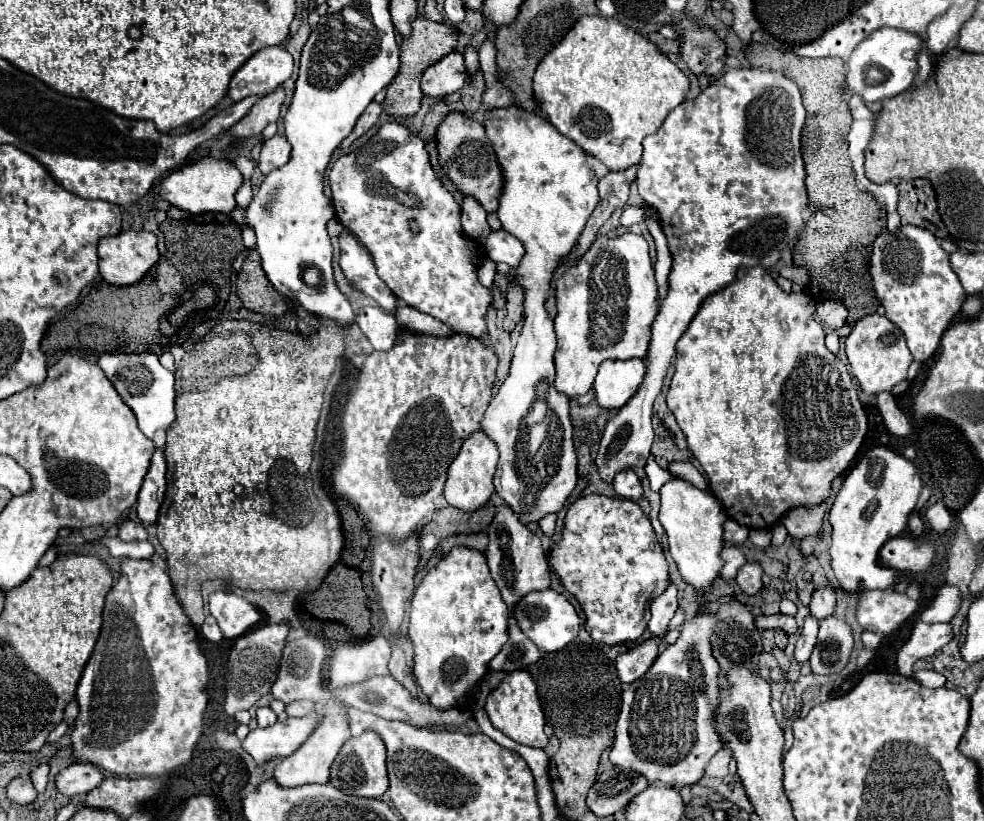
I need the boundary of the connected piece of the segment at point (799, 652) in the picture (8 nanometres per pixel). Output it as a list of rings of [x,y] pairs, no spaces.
[[[807,616],[805,626],[801,630],[801,636],[795,644],[795,660],[799,662],[799,666],[803,666],[809,660],[809,656],[817,644],[817,630],[819,630],[819,622],[813,620],[811,616]]]

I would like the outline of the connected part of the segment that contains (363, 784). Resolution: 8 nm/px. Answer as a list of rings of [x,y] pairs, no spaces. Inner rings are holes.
[[[363,732],[357,738],[349,738],[339,750],[339,758],[335,758],[335,762],[331,764],[329,784],[337,786],[339,790],[351,796],[381,798],[389,786],[385,758],[387,758],[387,750],[383,746],[383,740],[375,732]]]

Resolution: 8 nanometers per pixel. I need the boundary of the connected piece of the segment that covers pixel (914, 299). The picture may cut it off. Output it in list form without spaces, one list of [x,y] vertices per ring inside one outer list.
[[[901,226],[897,232],[883,232],[873,244],[873,258],[871,258],[871,278],[877,292],[877,300],[885,306],[885,316],[905,334],[907,346],[917,362],[925,362],[933,356],[939,348],[943,332],[949,328],[953,316],[961,310],[965,302],[965,290],[949,264],[949,254],[939,246],[937,238],[923,228],[917,226]]]

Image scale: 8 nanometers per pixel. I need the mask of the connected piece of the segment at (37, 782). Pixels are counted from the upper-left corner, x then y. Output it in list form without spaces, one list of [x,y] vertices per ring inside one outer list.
[[[41,764],[39,768],[35,768],[31,772],[31,782],[33,782],[37,792],[45,792],[45,788],[47,788],[47,774],[49,774],[49,766],[47,764]]]

